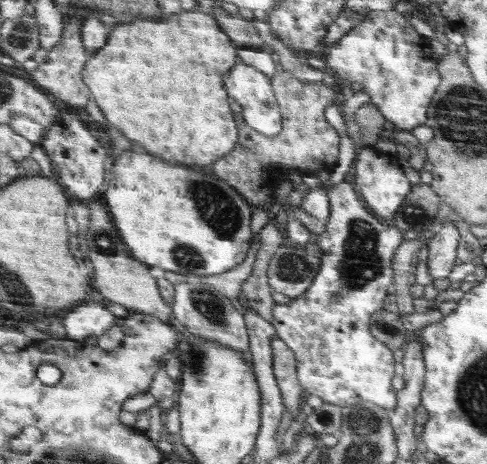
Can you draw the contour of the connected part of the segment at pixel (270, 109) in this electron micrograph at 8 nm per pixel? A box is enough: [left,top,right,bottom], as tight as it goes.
[228,62,282,136]

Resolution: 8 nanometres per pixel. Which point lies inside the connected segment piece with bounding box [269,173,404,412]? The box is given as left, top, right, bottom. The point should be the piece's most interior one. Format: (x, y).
(338, 359)

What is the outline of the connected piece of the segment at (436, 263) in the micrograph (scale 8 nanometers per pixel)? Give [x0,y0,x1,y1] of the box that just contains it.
[426,222,461,280]

